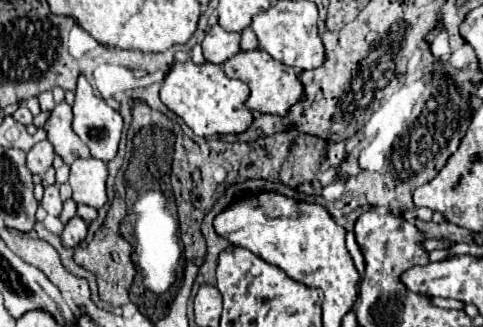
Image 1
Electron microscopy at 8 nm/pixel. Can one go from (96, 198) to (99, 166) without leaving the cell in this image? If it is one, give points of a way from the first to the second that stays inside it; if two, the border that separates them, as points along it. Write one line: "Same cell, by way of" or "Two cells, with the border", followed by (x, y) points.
Same cell, by way of (96, 182)

